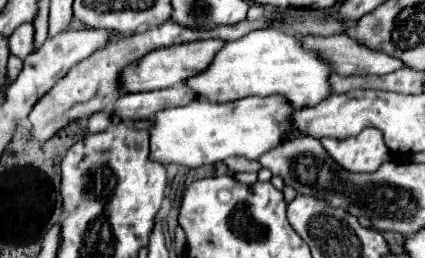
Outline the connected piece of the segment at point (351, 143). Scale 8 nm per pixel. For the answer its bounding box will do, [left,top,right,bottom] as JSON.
[320,127,390,173]

